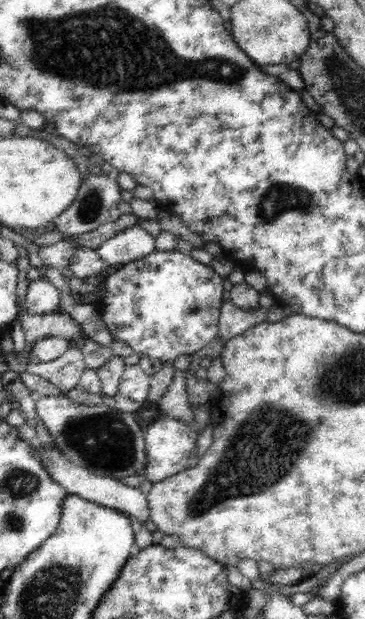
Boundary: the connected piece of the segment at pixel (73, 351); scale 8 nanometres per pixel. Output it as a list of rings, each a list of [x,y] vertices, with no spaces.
[[[69,346],[65,354],[53,362],[31,364],[18,358],[20,363],[24,363],[24,368],[28,373],[36,374],[50,383],[54,384],[63,395],[72,388],[79,385],[80,378],[86,369],[81,348]]]

